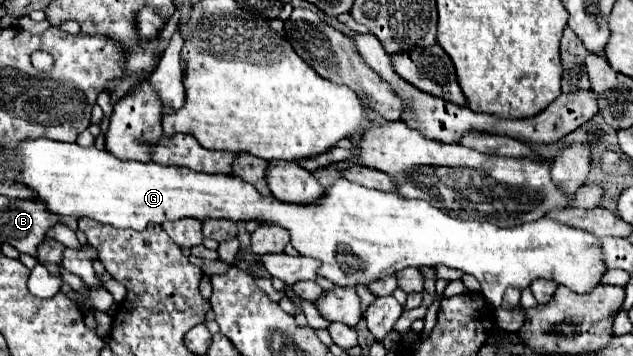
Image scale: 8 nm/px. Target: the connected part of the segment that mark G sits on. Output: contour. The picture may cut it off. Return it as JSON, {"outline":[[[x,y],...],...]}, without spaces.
{"outline":[[[34,139],[22,141],[16,149],[22,169],[20,181],[38,193],[40,199],[48,203],[48,209],[58,215],[72,215],[76,219],[90,217],[100,223],[108,223],[118,229],[136,229],[142,231],[150,223],[176,221],[184,217],[192,219],[228,219],[228,221],[260,221],[264,225],[280,225],[290,231],[290,245],[296,247],[300,255],[320,261],[318,275],[336,283],[338,287],[356,287],[378,281],[386,275],[394,275],[406,267],[432,265],[440,263],[460,269],[474,275],[482,285],[482,295],[494,305],[500,307],[502,295],[508,287],[528,287],[536,279],[552,279],[558,285],[566,285],[576,293],[588,293],[596,287],[606,273],[604,257],[600,251],[600,239],[588,231],[568,227],[554,219],[542,217],[532,223],[524,223],[512,229],[502,229],[492,223],[482,221],[460,221],[450,217],[444,211],[438,211],[426,201],[408,201],[400,195],[376,191],[338,179],[324,191],[320,203],[280,203],[278,199],[264,199],[256,187],[236,179],[234,175],[220,173],[202,173],[188,167],[160,165],[154,161],[122,161],[108,153],[106,149],[80,147],[76,143],[60,143],[52,139]]]}

